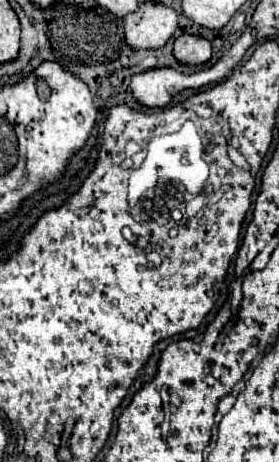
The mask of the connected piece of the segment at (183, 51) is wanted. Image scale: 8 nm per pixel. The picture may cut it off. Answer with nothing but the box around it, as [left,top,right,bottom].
[174,34,212,64]

